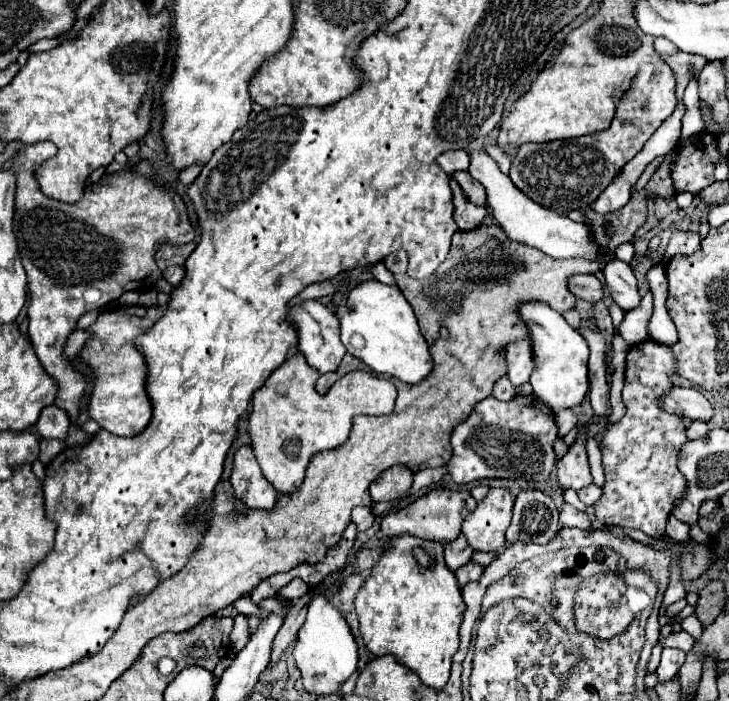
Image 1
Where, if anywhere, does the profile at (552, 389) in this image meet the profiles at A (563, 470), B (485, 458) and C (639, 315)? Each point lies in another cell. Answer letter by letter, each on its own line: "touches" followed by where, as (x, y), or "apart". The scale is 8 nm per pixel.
A: apart
B: touches (543, 403)
C: apart

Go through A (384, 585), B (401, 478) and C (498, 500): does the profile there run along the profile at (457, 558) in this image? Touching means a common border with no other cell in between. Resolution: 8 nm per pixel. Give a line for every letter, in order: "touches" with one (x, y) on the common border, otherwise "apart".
A: touches (445, 561)
B: apart
C: touches (467, 541)

